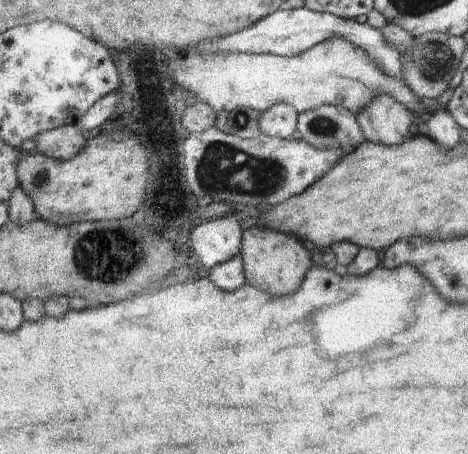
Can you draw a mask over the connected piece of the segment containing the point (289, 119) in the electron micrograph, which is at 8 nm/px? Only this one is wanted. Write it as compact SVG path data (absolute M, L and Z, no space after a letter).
M276 103L261 113L259 126L262 134L288 139L297 129L298 113L288 103Z

